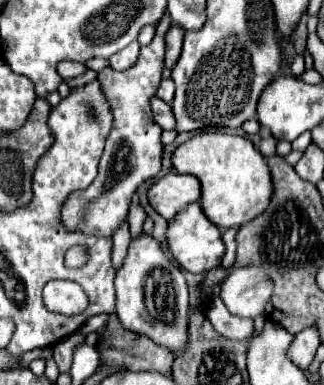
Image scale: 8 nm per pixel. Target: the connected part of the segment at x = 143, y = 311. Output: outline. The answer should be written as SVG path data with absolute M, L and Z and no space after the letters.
M145 233L131 239L125 261L117 269L115 291L117 291L115 313L125 329L147 335L159 345L173 349L173 353L179 353L185 347L187 319L189 319L187 283L179 265L167 251L163 251L163 245L157 239Z

